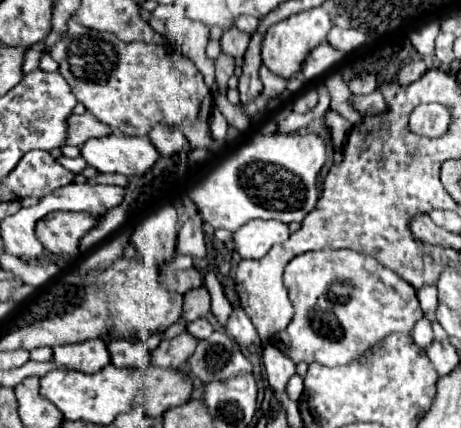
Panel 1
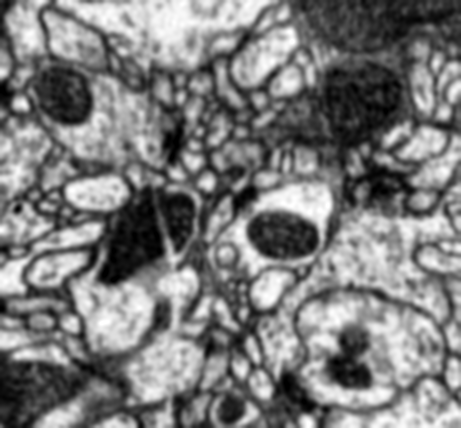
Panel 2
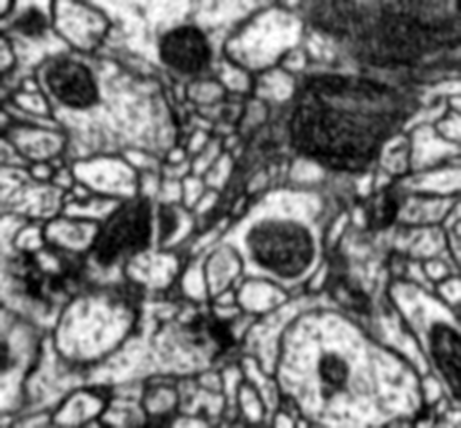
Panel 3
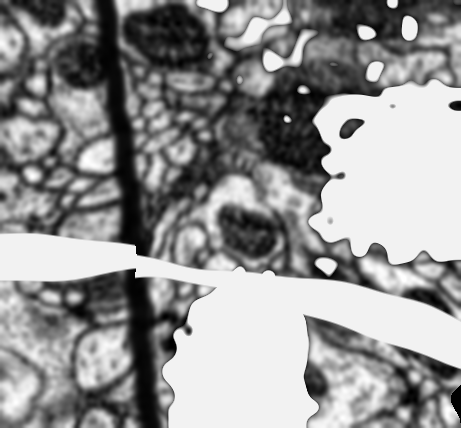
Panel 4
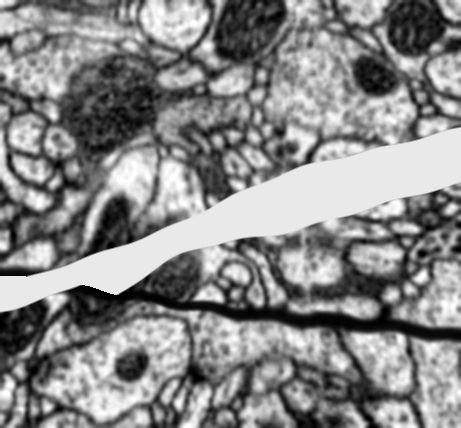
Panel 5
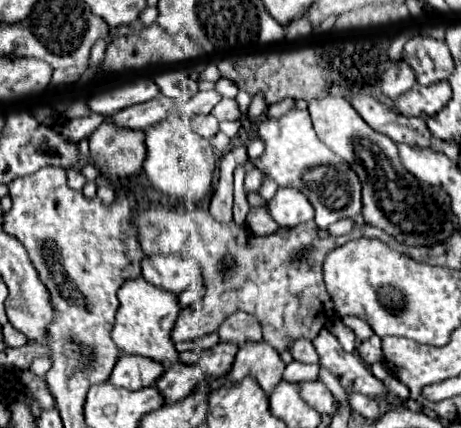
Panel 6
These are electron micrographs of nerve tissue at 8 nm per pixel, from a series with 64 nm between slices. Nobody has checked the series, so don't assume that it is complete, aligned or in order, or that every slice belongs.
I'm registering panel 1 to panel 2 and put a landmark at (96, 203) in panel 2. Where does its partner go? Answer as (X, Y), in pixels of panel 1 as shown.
(117, 166)

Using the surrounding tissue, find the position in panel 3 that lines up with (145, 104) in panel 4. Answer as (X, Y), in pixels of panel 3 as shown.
(178, 133)

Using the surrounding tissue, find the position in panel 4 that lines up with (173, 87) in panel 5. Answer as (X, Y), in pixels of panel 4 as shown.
(250, 92)

